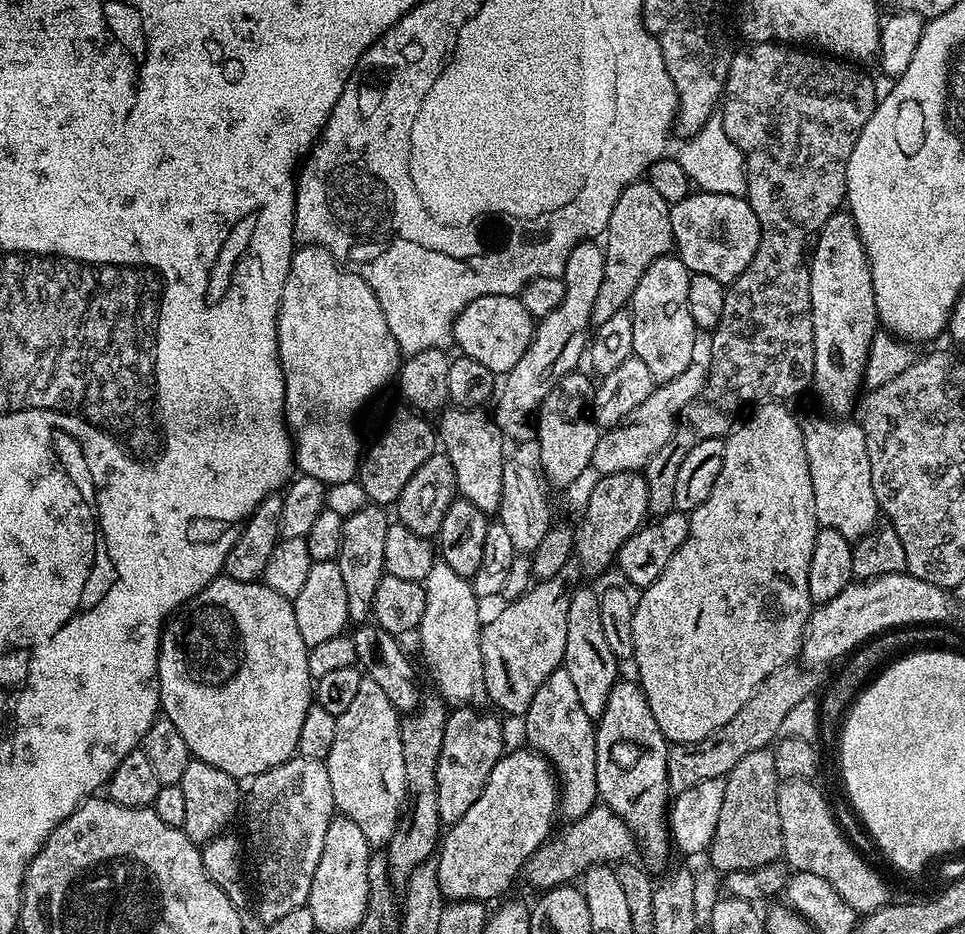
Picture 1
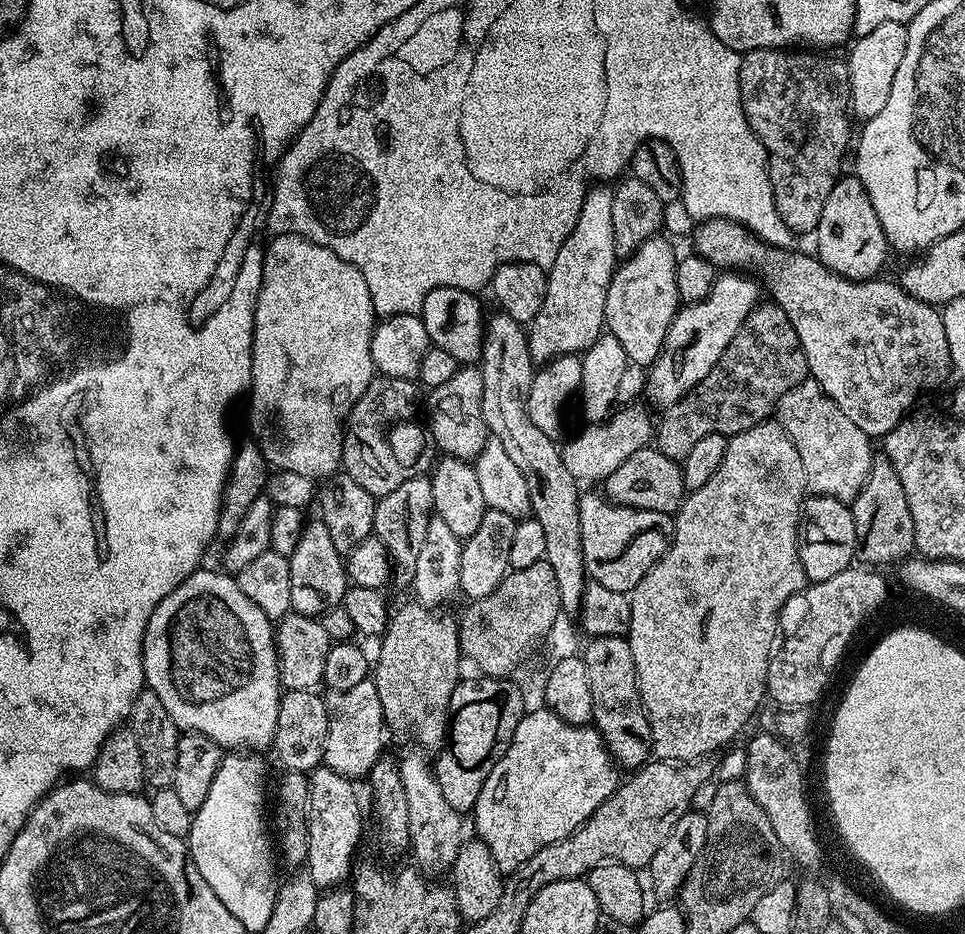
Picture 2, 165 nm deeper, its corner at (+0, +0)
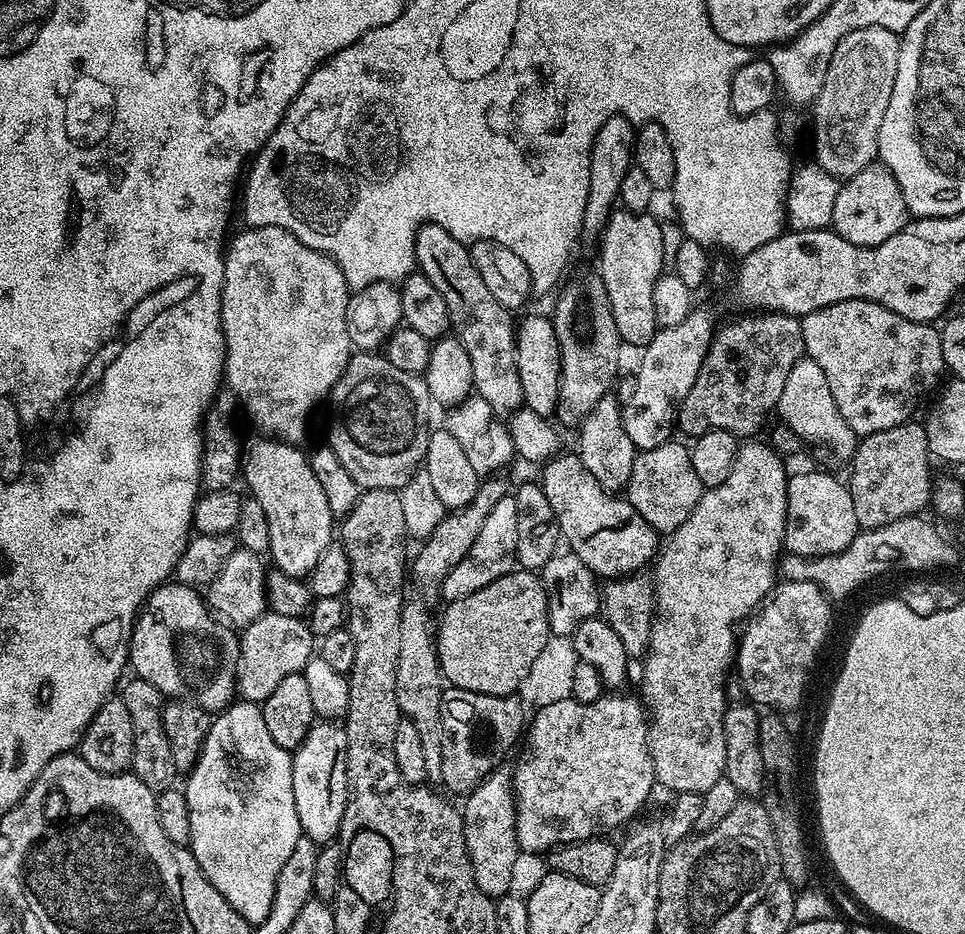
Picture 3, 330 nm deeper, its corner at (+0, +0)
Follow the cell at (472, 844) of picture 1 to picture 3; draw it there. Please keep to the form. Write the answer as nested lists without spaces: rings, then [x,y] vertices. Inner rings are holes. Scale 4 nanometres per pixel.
[[[602,694],[594,702],[586,702],[585,704],[571,698],[550,702],[535,713],[537,716],[533,720],[531,717],[526,728],[528,749],[521,754],[520,761],[514,764],[512,773],[512,795],[516,797],[516,840],[520,844],[521,853],[541,852],[541,854],[547,854],[553,848],[559,848],[561,844],[572,844],[575,840],[591,840],[601,834],[608,834],[611,828],[616,828],[619,824],[630,819],[647,802],[652,788],[657,787],[656,771],[652,765],[650,750],[648,749],[648,722],[650,717],[639,695],[620,695],[624,694]]]

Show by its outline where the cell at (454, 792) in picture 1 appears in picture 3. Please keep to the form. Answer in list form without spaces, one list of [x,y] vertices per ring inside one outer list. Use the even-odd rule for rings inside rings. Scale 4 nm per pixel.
[[[451,686],[444,688],[444,693],[442,694],[442,762],[440,763],[440,780],[442,784],[445,784],[445,786],[449,788],[449,790],[447,789],[449,793],[461,792],[461,794],[467,794],[473,792],[495,768],[499,768],[505,763],[504,755],[511,750],[512,743],[514,743],[519,736],[521,739],[522,733],[525,731],[526,716],[524,720],[524,711],[526,711],[525,705],[521,703],[519,695],[516,694],[511,696],[491,696],[490,694],[478,694],[477,692],[462,690],[461,688]]]

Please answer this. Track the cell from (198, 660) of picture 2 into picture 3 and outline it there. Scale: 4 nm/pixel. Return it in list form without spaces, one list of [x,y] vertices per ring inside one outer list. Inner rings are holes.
[[[165,582],[148,596],[148,602],[140,609],[136,625],[132,628],[132,640],[128,644],[128,659],[139,679],[150,682],[165,698],[188,700],[216,714],[233,703],[238,692],[236,683],[236,657],[238,648],[235,643],[224,644],[220,648],[220,636],[216,633],[213,613],[199,591],[185,584]]]

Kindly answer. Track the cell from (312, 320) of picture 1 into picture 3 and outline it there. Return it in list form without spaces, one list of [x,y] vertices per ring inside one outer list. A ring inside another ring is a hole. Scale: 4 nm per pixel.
[[[248,226],[243,230],[245,232],[240,232],[233,240],[231,237],[227,241],[224,253],[224,281],[222,282],[222,298],[220,299],[220,321],[224,335],[224,380],[227,387],[231,388],[232,393],[236,395],[239,407],[243,411],[245,408],[260,423],[260,428],[264,431],[261,433],[278,440],[284,440],[288,444],[300,446],[308,436],[308,423],[312,420],[312,411],[323,400],[329,399],[332,387],[338,382],[338,378],[348,364],[348,357],[354,352],[350,342],[350,334],[346,330],[346,306],[350,289],[348,283],[344,281],[342,270],[332,257],[325,256],[323,252],[298,242],[298,238],[294,238],[294,234],[290,234],[290,230],[282,230],[278,226],[262,226],[261,228]]]

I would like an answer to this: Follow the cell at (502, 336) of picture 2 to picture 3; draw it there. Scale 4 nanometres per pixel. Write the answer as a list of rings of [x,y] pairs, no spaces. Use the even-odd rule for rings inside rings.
[[[422,224],[416,229],[416,266],[420,273],[434,285],[434,290],[438,290],[438,294],[442,294],[442,302],[446,302],[448,307],[448,323],[451,331],[460,339],[462,346],[466,346],[466,354],[470,354],[470,370],[472,371],[472,387],[475,395],[486,398],[486,402],[490,402],[492,411],[497,417],[507,418],[516,411],[517,408],[524,404],[524,395],[522,394],[522,382],[518,378],[518,358],[516,357],[516,330],[517,325],[512,324],[513,313],[506,306],[502,306],[502,302],[498,302],[498,298],[494,298],[494,294],[490,294],[486,282],[482,282],[482,274],[478,274],[478,270],[472,261],[472,254],[469,245],[463,240],[456,240],[446,230],[442,230],[442,226],[437,224]]]

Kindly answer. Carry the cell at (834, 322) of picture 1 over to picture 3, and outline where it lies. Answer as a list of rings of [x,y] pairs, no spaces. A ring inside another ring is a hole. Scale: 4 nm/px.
[[[873,162],[841,183],[838,198],[834,198],[830,228],[846,242],[881,244],[886,238],[898,234],[909,219],[910,213],[894,174],[890,174],[885,164]]]

